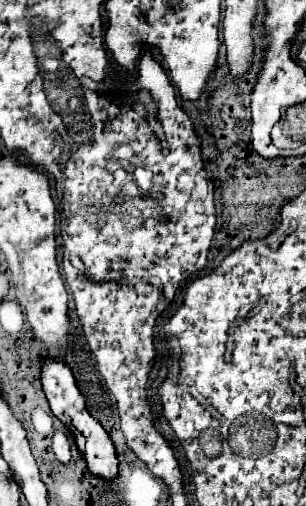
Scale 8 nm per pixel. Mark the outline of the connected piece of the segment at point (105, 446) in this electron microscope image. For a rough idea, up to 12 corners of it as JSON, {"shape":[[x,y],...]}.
{"shape":[[42,362],[52,414],[70,430],[88,470],[118,478],[114,444],[88,414],[64,362]]}

